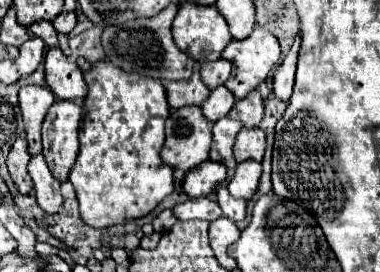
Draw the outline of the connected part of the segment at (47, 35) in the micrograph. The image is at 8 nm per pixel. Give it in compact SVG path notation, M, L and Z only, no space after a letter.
M35 21L35 25L29 25L29 29L33 31L33 35L41 37L49 47L57 47L57 33L51 21Z

